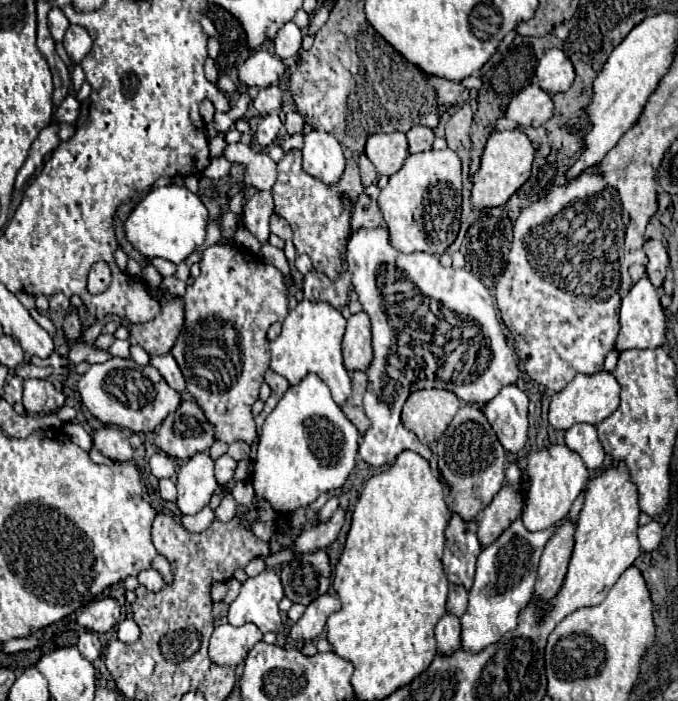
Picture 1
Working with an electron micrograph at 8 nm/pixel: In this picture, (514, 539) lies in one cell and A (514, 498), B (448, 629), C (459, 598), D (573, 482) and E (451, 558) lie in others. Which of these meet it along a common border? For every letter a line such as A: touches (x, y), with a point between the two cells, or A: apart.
A: touches (501, 532)
B: touches (461, 631)
C: touches (467, 604)
D: touches (539, 530)
E: touches (475, 568)

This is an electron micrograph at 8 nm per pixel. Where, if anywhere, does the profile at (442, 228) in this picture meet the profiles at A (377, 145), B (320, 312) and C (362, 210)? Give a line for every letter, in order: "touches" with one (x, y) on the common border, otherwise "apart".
A: touches (400, 167)
B: apart
C: touches (380, 211)

